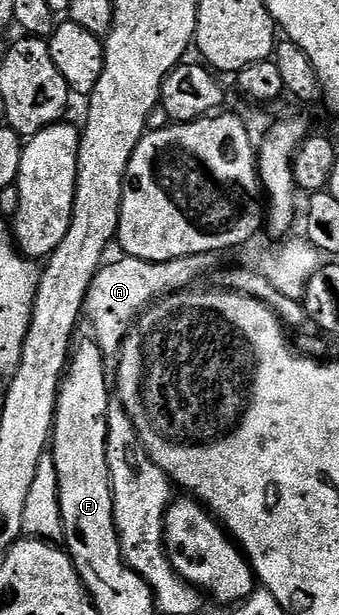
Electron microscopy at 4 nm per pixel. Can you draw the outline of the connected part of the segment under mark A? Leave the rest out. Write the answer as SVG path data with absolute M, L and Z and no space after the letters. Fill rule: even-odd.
M193 254L167 262L149 262L139 258L118 256L115 262L107 261L96 272L86 297L85 317L94 325L93 337L102 349L103 355L114 356L122 349L122 342L130 327L138 321L139 314L155 300L167 295L185 291L197 278L210 270L209 254Z

